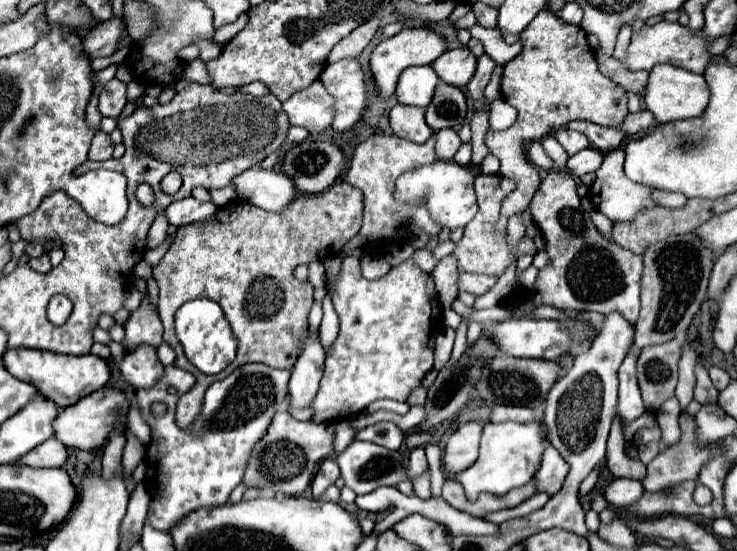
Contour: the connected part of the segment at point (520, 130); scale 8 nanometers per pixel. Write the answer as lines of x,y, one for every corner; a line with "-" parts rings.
543,9
519,37
523,51
505,63
501,81
501,95
517,109
517,119
503,133
487,135
485,139
485,143
493,147
491,153
501,161
501,175
515,181
515,189
503,199
501,215
495,225
501,233
507,229
507,219
511,215
529,207
529,201
541,183
535,167
521,167
527,165
521,161
521,143
551,135
571,121
591,121
603,127
617,127
627,113
625,89
599,73
593,49
587,43
587,33
579,25
569,25
555,13

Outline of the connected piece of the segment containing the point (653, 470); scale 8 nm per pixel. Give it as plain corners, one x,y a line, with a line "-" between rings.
679,417
681,423
681,441
673,447
667,447
659,453
649,465
647,475
641,479
645,491
661,491
669,485
693,479
701,465
711,457
711,451
717,451
717,443
703,449
695,447
695,423
693,417

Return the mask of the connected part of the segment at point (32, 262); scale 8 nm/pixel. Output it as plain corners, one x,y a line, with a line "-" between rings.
45,253
41,259
29,259
29,261
27,261
27,265
29,265
33,271
37,271
37,273
47,273
47,271
51,269
49,255
47,255
47,253

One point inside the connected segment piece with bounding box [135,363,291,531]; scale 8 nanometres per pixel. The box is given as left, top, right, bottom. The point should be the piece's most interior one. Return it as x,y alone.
197,468

